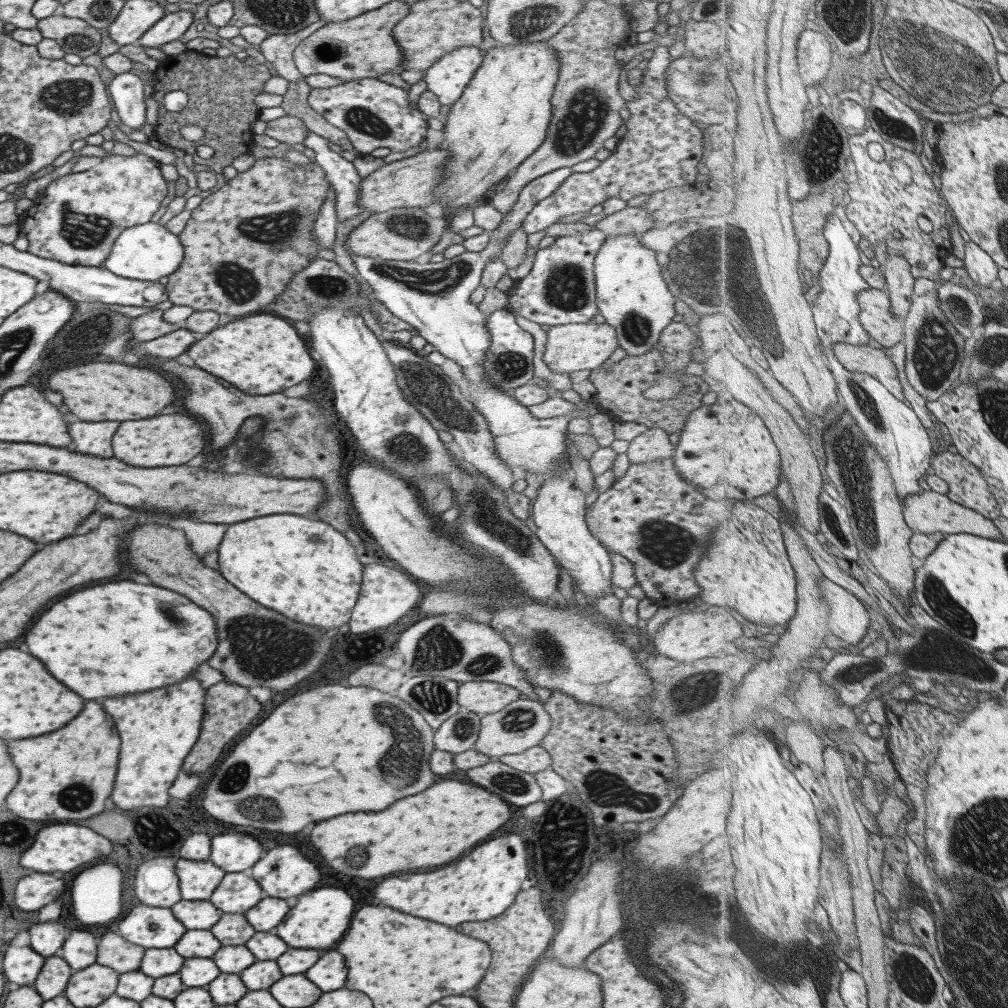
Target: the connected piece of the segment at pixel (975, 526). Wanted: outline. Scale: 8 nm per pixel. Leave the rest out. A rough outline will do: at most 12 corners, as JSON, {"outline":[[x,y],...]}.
{"outline":[[946,494],[908,497],[916,532],[1005,541],[996,522]]}

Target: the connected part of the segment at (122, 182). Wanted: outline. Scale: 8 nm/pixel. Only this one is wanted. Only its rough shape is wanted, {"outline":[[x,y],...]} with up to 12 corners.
{"outline":[[112,155],[19,216],[27,251],[100,267],[168,194],[156,161]]}

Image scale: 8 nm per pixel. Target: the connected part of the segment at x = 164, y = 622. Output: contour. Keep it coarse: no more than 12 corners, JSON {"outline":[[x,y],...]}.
{"outline":[[108,582],[52,604],[32,656],[86,700],[182,682],[216,652],[182,594]]}

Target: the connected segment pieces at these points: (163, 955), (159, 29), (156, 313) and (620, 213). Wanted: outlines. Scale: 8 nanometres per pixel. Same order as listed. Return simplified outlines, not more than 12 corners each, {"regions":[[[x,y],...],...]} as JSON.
{"regions":[[[145,949],[140,972],[154,980],[177,974],[176,949]],[[172,10],[148,29],[138,42],[158,49],[177,41],[194,16]],[[154,309],[132,318],[129,326],[136,343],[151,341],[183,327],[163,319]],[[624,207],[594,227],[607,235],[643,235],[652,216],[643,207]]]}

